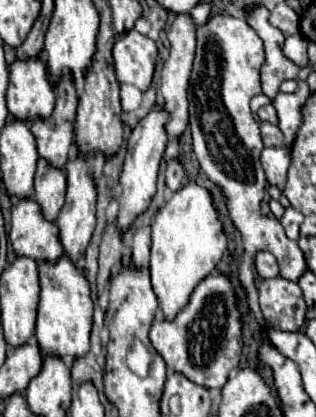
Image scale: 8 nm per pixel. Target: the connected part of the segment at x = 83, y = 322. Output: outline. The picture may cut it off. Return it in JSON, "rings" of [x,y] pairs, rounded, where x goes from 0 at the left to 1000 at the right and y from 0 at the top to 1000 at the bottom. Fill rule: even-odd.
{"rings":[[[199,607],[174,631],[123,631],[123,674],[130,717],[117,741],[111,808],[130,842],[180,856],[269,851],[282,842],[282,799],[294,779],[288,688],[269,650],[250,650],[244,635]]]}

